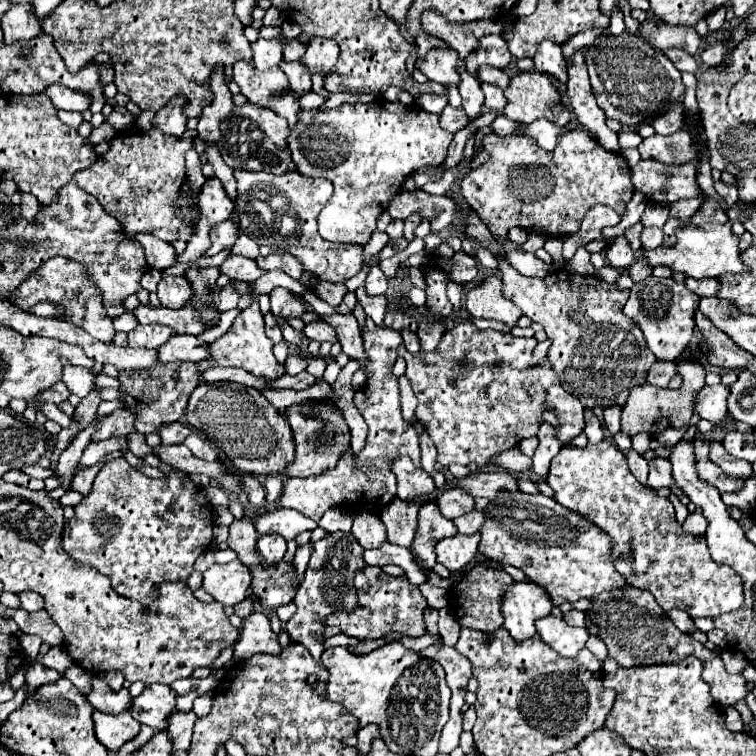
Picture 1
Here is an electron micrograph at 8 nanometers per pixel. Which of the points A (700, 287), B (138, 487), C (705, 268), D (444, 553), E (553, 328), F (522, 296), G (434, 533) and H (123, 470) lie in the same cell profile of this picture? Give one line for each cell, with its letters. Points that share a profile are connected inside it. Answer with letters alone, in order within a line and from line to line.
A
B H
C
D
E F
G

